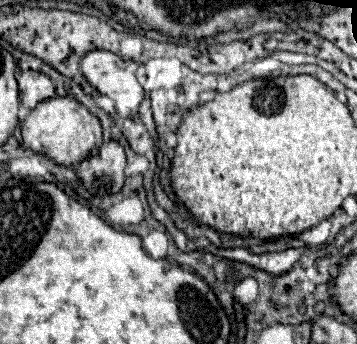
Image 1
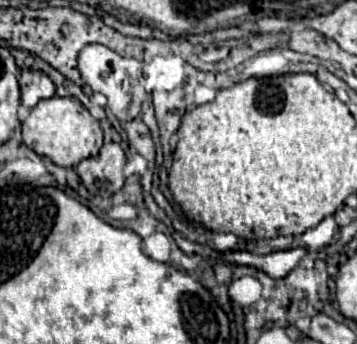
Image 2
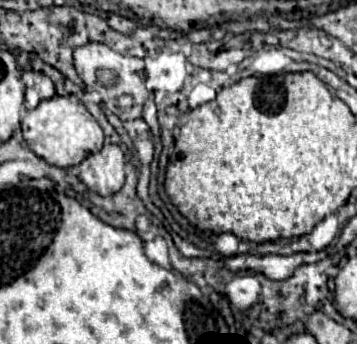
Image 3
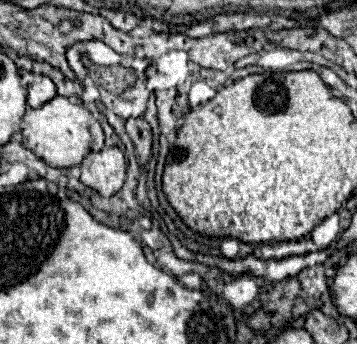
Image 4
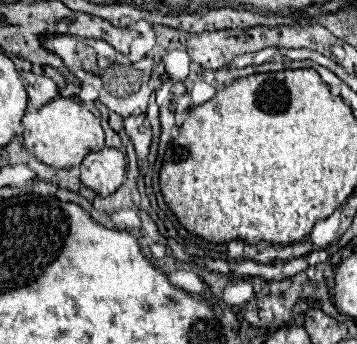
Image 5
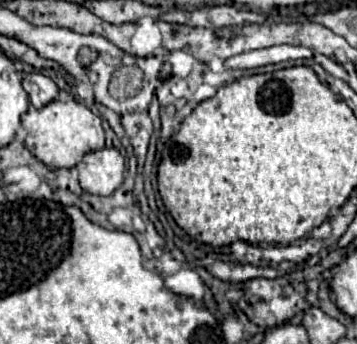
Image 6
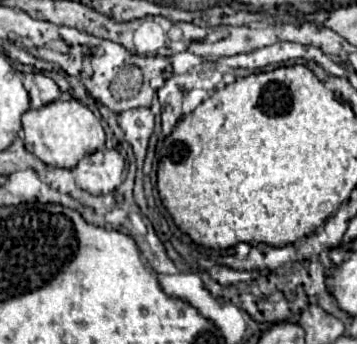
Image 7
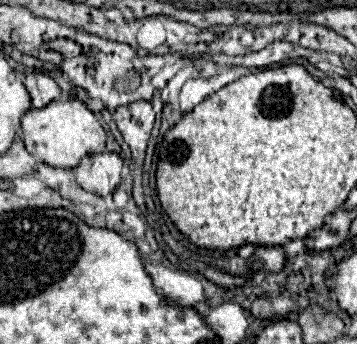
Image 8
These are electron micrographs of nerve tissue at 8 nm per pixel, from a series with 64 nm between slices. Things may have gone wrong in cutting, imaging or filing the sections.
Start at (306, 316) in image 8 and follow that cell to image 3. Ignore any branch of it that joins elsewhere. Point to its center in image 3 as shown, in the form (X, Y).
(332, 337)

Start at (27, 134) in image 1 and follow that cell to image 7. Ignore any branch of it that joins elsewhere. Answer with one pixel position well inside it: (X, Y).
(61, 134)

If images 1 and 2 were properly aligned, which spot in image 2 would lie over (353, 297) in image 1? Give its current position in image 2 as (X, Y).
(353, 297)

